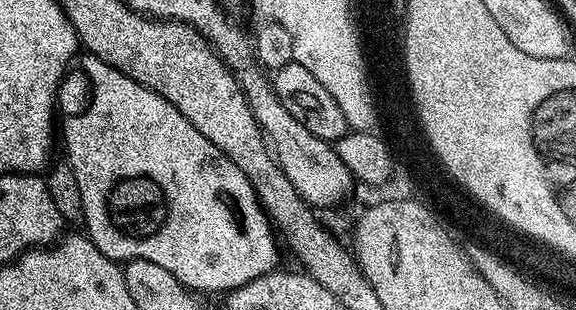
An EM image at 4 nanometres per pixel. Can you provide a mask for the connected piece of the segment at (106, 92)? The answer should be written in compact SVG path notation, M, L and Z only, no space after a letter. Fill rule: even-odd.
M86 53L84 57L80 59L81 70L85 73L90 88L93 89L93 95L90 96L89 103L86 104L82 114L69 114L62 122L60 119L59 134L60 137L61 134L65 137L65 150L69 153L67 163L74 170L76 183L79 184L85 213L83 230L95 244L95 248L99 248L103 256L107 256L112 262L118 264L127 263L132 258L142 258L151 264L159 264L159 268L171 272L175 280L179 280L187 289L194 292L238 290L240 286L259 276L272 274L278 265L277 242L273 239L275 227L269 215L266 214L264 206L257 201L257 194L253 191L249 177L224 152L215 148L215 144L211 144L211 140L207 140L207 136L203 136L203 132L199 132L199 128L195 128L195 124L191 124L191 120L187 120L187 116L179 112L179 108L163 100L163 96L143 88L138 82L131 80L131 76L123 76L123 72L111 68L111 64L99 60L93 54Z

